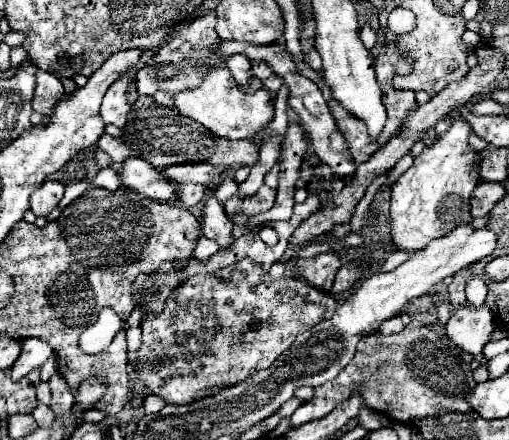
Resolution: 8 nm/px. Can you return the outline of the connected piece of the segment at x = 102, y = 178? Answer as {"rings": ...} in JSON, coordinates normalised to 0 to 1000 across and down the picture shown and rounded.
{"rings":[[[218,377],[206,382],[191,395],[191,405],[183,409],[183,423],[202,423],[210,432],[234,432],[238,427],[238,405],[234,405],[234,382]]]}

